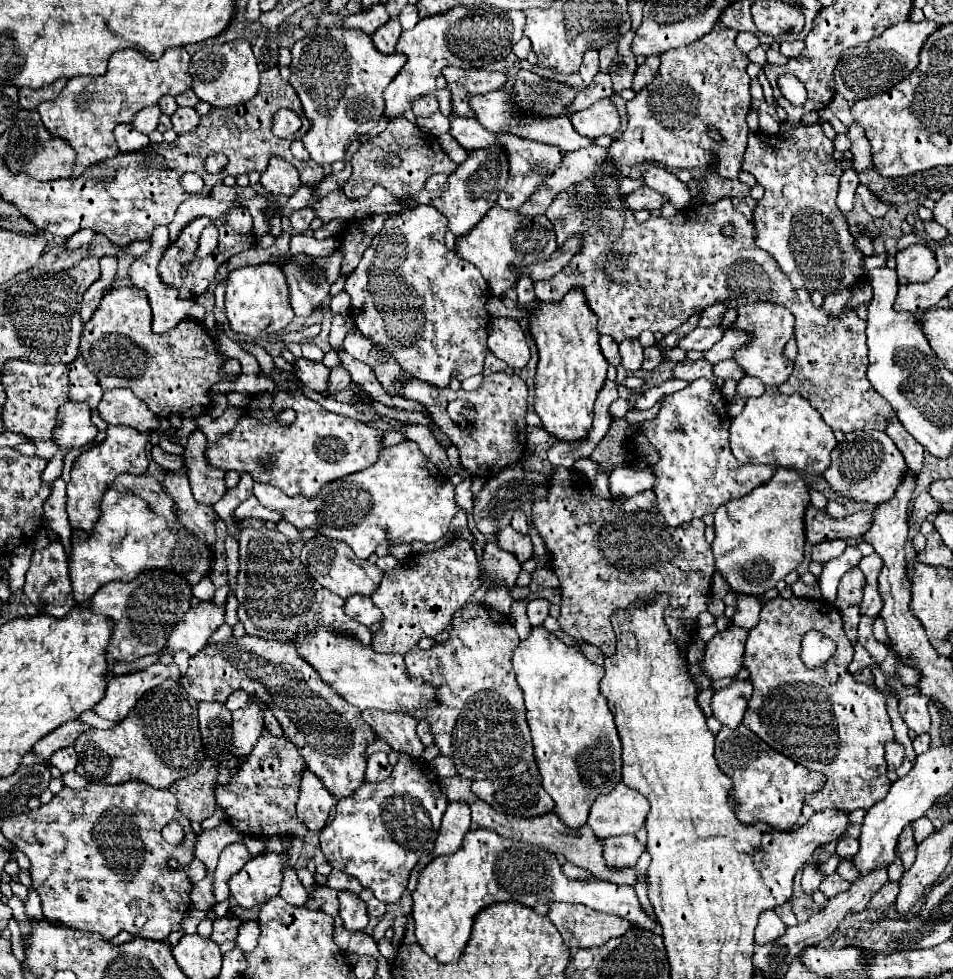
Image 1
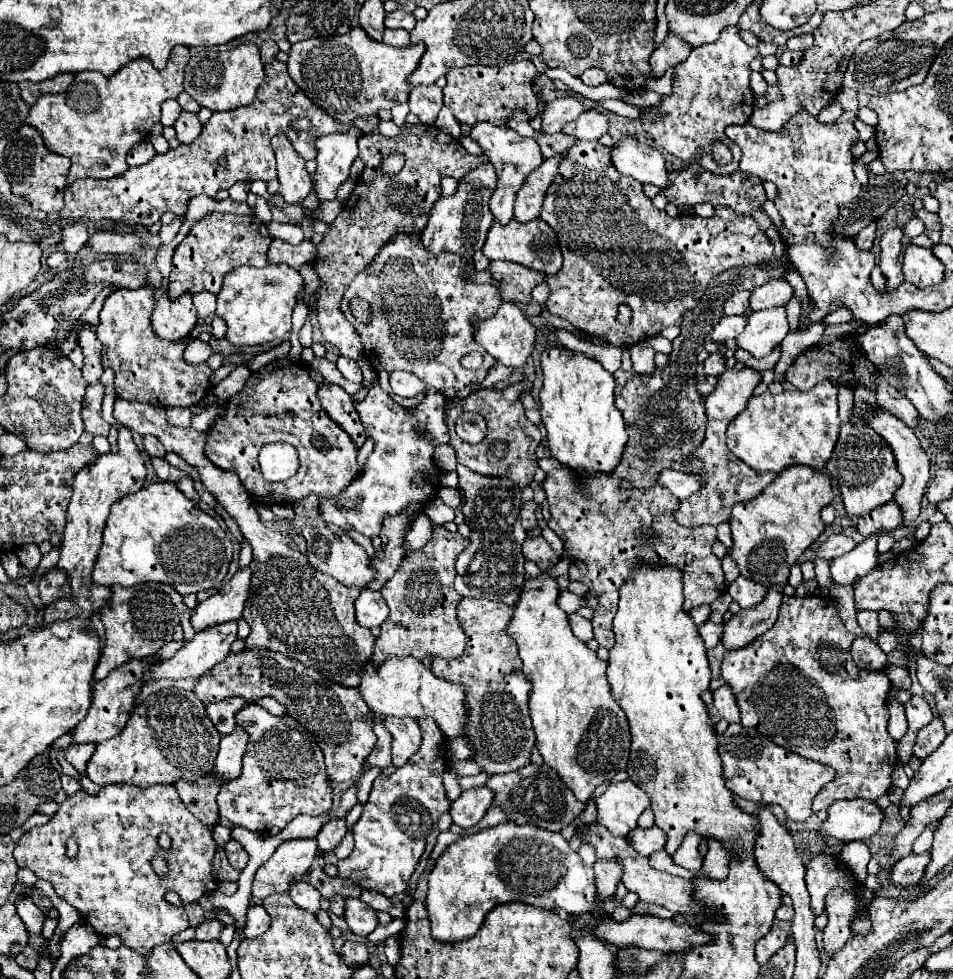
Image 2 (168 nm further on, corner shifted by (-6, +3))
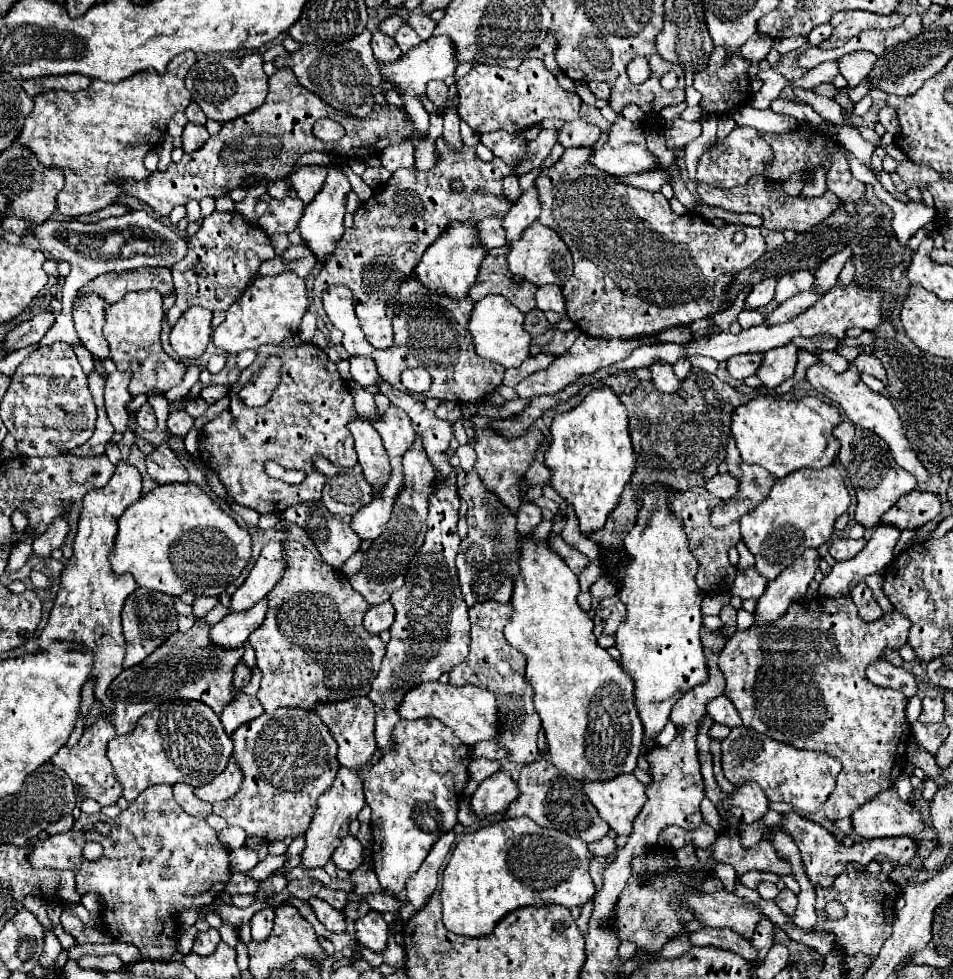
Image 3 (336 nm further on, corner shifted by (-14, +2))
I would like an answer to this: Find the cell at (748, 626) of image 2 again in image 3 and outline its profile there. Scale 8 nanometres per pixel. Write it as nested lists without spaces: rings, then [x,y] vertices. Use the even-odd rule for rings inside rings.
[[[806,550],[780,578],[768,582],[766,592],[760,596],[754,610],[754,626],[770,626],[778,622],[788,606],[806,594],[814,572],[818,568],[820,556],[816,550]]]

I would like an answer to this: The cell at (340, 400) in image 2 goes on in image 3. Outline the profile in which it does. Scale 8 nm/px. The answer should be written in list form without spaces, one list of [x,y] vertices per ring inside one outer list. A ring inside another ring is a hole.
[[[360,418],[350,420],[348,430],[356,440],[358,464],[362,466],[364,478],[372,484],[372,488],[382,488],[390,478],[392,468],[388,464],[388,454],[384,450],[380,434],[368,420],[360,420]]]

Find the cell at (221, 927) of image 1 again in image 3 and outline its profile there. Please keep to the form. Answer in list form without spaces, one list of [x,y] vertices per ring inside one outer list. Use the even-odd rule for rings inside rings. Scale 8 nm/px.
[[[210,928],[208,932],[200,932],[200,934],[196,936],[192,952],[202,954],[202,956],[208,956],[208,954],[212,954],[212,952],[216,950],[218,944],[220,944],[220,932],[214,930],[214,928]]]

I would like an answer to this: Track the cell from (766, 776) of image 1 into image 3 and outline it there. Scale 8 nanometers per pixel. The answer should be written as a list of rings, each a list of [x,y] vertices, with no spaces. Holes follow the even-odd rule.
[[[746,726],[732,728],[730,736],[722,740],[722,768],[724,776],[734,786],[756,782],[770,802],[792,804],[792,808],[800,814],[814,814],[822,808],[836,786],[838,772],[842,770],[840,762],[828,754],[798,750]]]

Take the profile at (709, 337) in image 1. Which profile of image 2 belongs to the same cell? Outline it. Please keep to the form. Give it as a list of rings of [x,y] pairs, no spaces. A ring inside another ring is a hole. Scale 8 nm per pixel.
[[[736,315],[736,317],[724,317],[716,327],[714,327],[714,341],[728,341],[744,331],[748,323],[746,315]]]

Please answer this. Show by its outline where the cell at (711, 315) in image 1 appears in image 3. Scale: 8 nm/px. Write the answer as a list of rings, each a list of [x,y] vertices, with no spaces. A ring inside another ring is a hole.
[[[768,278],[768,280],[762,280],[760,284],[756,284],[744,300],[744,310],[756,310],[760,306],[766,306],[774,298],[774,288],[776,288],[774,278]]]

